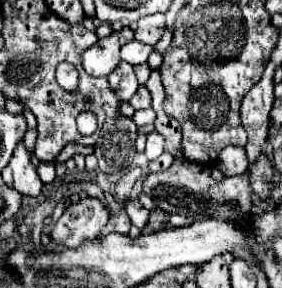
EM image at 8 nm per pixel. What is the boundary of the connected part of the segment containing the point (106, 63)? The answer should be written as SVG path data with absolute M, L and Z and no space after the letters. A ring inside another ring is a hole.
M124 27L122 31L116 31L108 37L100 39L100 43L96 43L88 51L84 51L84 55L82 55L84 69L92 77L108 77L122 61L120 47L128 41L134 41L134 31L130 27Z

